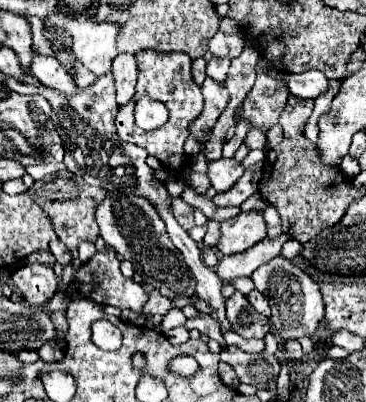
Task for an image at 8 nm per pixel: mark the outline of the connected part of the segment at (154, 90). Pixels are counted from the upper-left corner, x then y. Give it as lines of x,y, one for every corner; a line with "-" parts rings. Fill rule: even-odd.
145,50
137,54
137,64
139,64
139,80
137,80
137,92
133,96
133,100
125,106
119,108
115,124
117,124
117,136
123,142
141,146
147,150
147,154
155,156
163,166
167,166
169,170
181,170
187,164
187,156
183,150
183,144
189,136
189,124
193,124
193,120
201,114
203,110
203,96
201,96
201,88
193,82
191,76
191,58
185,54
163,54
163,52
153,52
153,50
-
149,96
153,100
159,100
167,106
169,110
169,122
157,130
145,132
141,130
135,120
133,120
133,106
135,100

